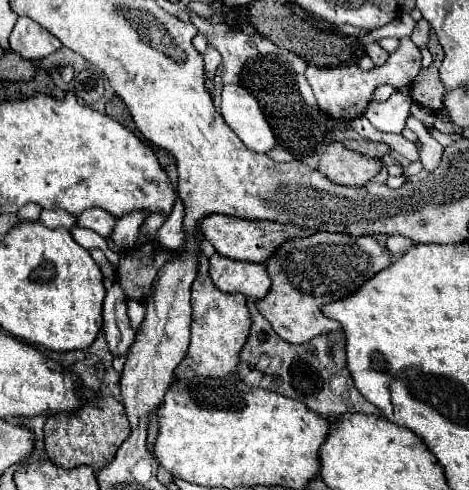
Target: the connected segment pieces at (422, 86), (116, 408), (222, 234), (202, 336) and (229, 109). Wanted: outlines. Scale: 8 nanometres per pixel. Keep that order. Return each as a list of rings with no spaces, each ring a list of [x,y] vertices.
[[[432,31],[430,33],[430,41],[428,41],[428,49],[434,57],[432,65],[428,69],[422,69],[414,83],[412,83],[412,89],[410,89],[410,95],[416,103],[420,105],[426,105],[430,107],[432,111],[440,111],[442,105],[444,105],[444,95],[446,95],[446,89],[440,81],[440,75],[438,75],[438,67],[442,63],[442,47],[436,39],[436,33]]]
[[[113,397],[88,401],[76,411],[60,411],[44,423],[44,451],[50,461],[64,469],[78,465],[90,465],[94,471],[102,469],[116,453],[120,443],[128,437],[128,419],[122,403]]]
[[[212,213],[204,219],[200,219],[200,231],[214,245],[214,249],[218,253],[224,253],[226,257],[236,259],[236,261],[252,261],[252,263],[264,263],[266,257],[270,257],[272,251],[276,247],[280,247],[280,243],[284,243],[286,239],[304,237],[304,235],[314,233],[314,231],[300,229],[294,225],[282,225],[282,223],[274,223],[274,221],[250,221],[250,219],[228,217],[228,215],[218,215],[218,213]]]
[[[198,255],[198,275],[192,283],[192,309],[194,309],[194,323],[192,323],[192,341],[188,347],[186,357],[174,371],[176,379],[188,379],[194,375],[200,377],[226,377],[236,369],[238,355],[246,343],[250,331],[250,313],[246,307],[246,297],[240,293],[222,293],[212,283],[208,271],[206,255]]]
[[[226,85],[220,103],[226,125],[252,151],[266,153],[276,145],[272,129],[264,119],[258,101],[242,85]]]

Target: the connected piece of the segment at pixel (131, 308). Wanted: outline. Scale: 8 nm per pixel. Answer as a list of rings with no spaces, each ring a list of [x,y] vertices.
[[[130,299],[126,305],[128,305],[128,317],[130,317],[130,321],[132,321],[132,327],[138,329],[140,323],[144,321],[146,307],[144,307],[142,303],[138,303],[138,301],[132,301],[132,299]]]

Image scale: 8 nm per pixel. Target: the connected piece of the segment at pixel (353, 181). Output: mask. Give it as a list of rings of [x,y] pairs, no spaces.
[[[330,143],[320,157],[318,171],[324,173],[332,183],[362,187],[380,171],[380,161],[358,155],[340,143]]]

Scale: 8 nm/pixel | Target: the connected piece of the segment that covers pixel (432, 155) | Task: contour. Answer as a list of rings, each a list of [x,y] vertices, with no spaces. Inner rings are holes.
[[[424,141],[420,147],[418,147],[418,153],[420,153],[420,163],[426,171],[434,171],[440,163],[440,157],[442,157],[442,151],[444,147],[438,143],[438,141]]]

